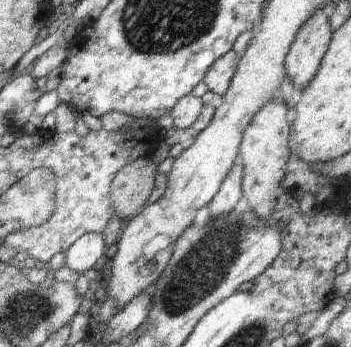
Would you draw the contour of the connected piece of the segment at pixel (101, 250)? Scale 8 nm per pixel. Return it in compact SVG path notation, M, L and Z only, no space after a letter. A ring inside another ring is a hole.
M86 233L77 238L65 252L66 264L73 271L84 273L92 268L100 256L105 256L107 246L98 233Z

